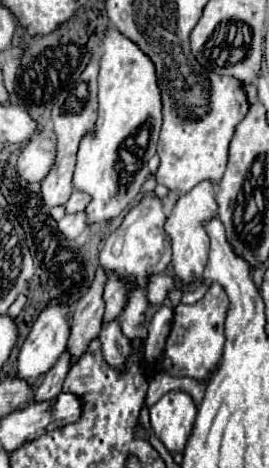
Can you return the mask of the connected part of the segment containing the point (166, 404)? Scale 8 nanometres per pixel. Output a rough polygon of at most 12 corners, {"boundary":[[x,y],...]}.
{"boundary":[[171,390],[149,408],[155,436],[183,452],[197,418],[187,392]]}

